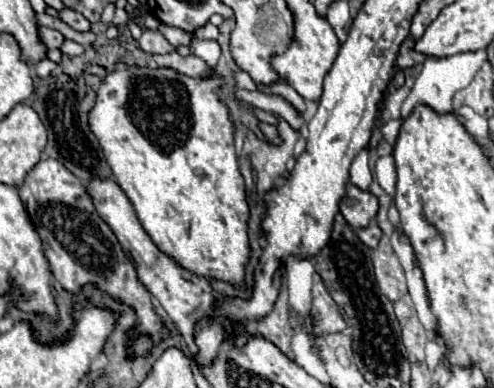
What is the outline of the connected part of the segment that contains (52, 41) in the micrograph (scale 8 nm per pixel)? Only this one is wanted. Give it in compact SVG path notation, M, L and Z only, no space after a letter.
M38 27L38 35L40 35L40 41L46 45L46 47L60 47L64 37L62 33L54 31L54 29L48 29L48 27Z

